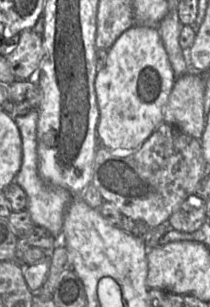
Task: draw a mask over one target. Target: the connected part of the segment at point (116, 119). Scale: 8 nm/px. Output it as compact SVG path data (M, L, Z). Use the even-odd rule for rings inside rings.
M135 24L124 31L108 49L104 65L97 70L95 92L99 108L96 134L99 144L110 151L137 151L164 122L164 108L176 76L168 59L158 28Z

